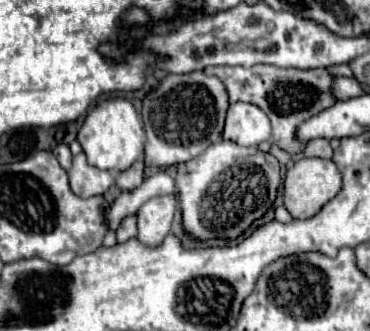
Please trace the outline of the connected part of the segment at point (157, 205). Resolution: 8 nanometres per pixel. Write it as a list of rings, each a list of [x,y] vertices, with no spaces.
[[[160,196],[152,198],[140,206],[136,212],[138,218],[138,240],[144,246],[160,246],[160,242],[170,232],[170,224],[176,212],[176,198]]]

